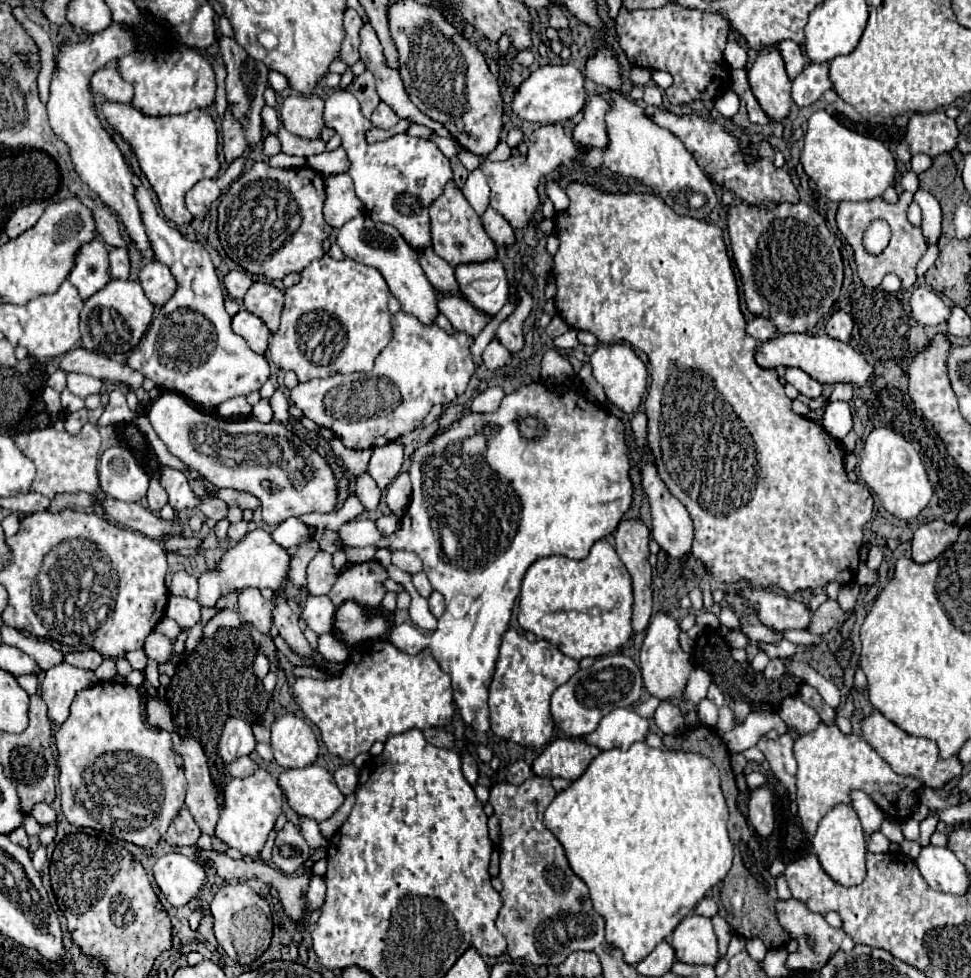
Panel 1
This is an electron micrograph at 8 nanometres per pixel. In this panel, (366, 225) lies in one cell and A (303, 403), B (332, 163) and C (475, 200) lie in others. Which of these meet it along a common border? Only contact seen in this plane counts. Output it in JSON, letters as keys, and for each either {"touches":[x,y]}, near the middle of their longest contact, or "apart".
{"A":{"touches":[417,319]},"B":"apart","C":"apart"}

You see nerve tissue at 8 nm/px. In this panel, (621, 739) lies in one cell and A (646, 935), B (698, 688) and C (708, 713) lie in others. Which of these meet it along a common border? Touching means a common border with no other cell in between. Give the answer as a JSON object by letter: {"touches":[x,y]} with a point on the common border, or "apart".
{"A":{"touches":[622,749]},"B":"apart","C":"apart"}

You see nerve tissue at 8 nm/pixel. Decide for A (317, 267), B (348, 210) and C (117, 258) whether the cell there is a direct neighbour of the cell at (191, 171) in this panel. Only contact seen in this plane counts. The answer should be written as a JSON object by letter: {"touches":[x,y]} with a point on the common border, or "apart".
{"A":"apart","B":"apart","C":"apart"}

